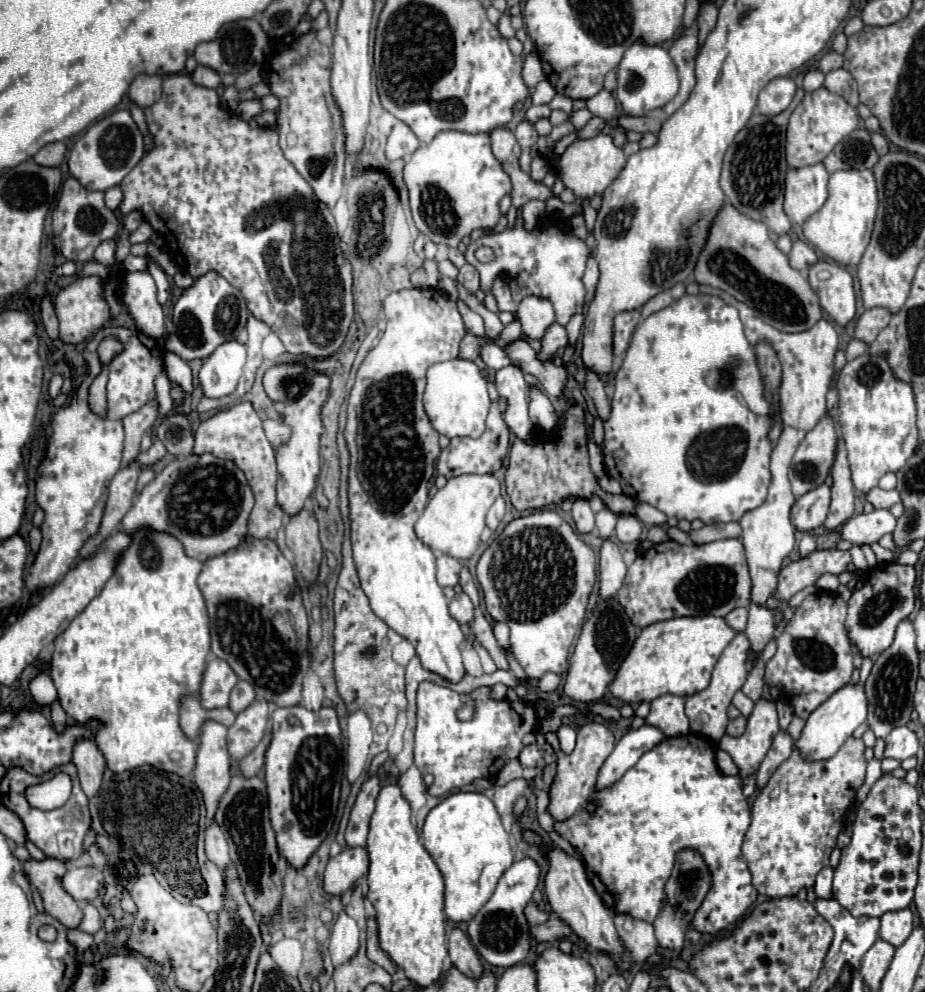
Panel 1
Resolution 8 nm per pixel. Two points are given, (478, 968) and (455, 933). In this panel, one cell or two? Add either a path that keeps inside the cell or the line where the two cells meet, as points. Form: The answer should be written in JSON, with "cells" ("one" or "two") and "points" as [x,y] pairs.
{"cells":"one","points":[[456,948]]}

